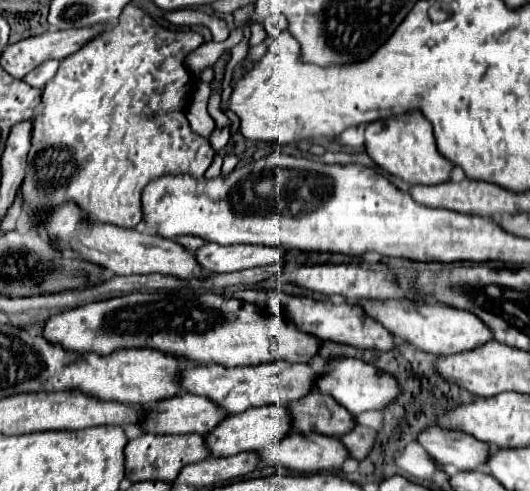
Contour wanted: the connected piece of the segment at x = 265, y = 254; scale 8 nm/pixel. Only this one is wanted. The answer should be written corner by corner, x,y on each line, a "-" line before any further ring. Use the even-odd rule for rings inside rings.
208,242
200,250
196,250
198,262
204,266
204,270
212,274
224,274
224,272
236,272
244,268
256,268
266,266
284,256
286,248
276,246
256,246
256,244
234,244
234,246
220,246
214,242

